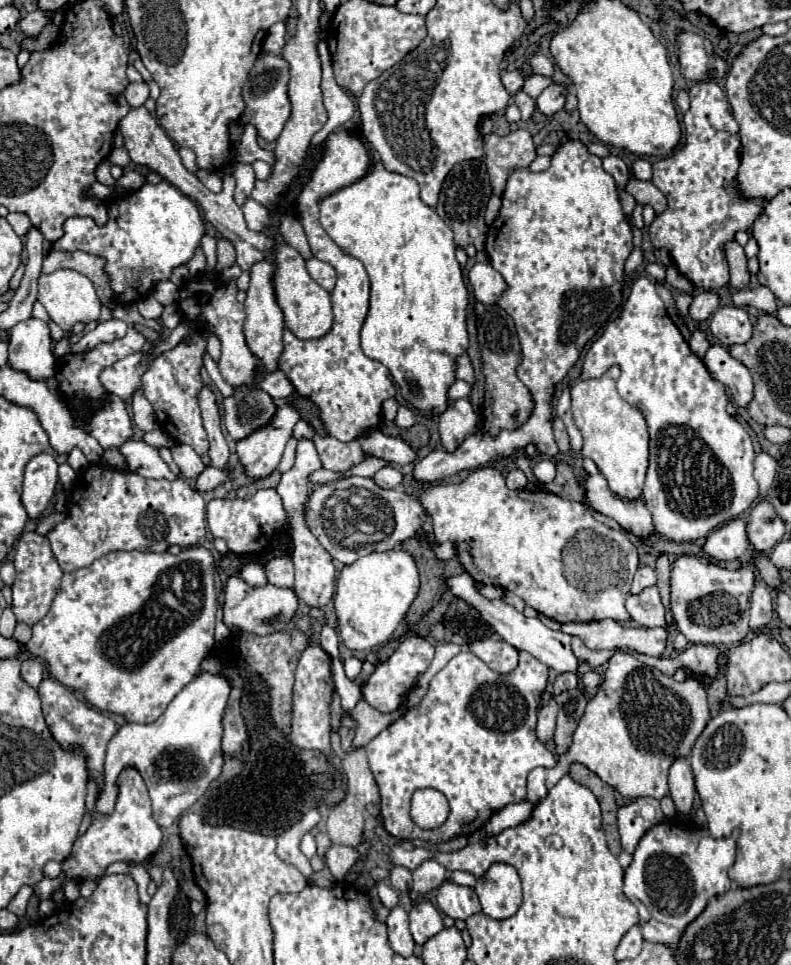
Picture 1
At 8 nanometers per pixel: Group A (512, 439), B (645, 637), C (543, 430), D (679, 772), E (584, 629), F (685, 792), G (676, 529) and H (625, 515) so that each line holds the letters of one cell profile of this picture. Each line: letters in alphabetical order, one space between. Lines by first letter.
A C
B E
D F
G
H

